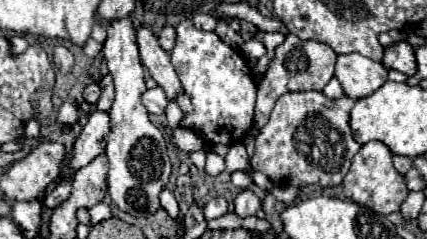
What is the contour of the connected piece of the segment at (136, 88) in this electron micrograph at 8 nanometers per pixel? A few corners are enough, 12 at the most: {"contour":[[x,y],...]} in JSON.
{"contour":[[131,17],[111,21],[105,155],[113,205],[147,219],[171,175]]}

